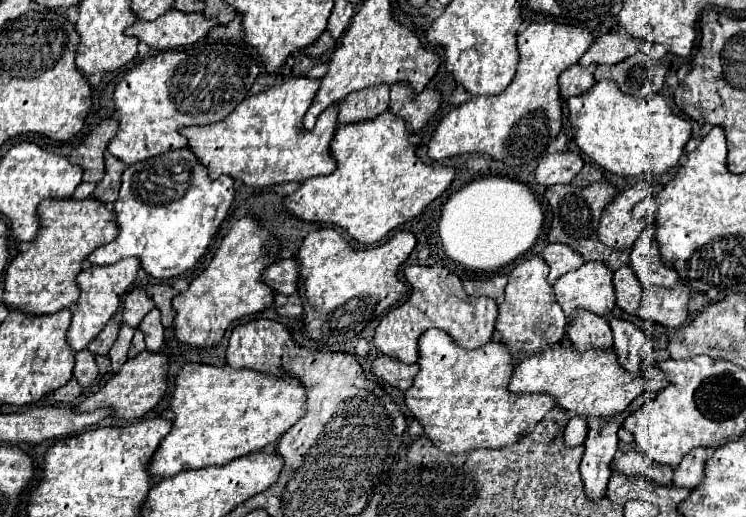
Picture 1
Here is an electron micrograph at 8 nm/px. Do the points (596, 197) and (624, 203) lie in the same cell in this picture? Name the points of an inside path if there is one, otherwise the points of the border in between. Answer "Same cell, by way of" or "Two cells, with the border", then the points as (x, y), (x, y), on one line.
Two cells, with the border (617, 194), (615, 199), (608, 203), (608, 206), (601, 214), (599, 224), (597, 224), (597, 240), (611, 250), (619, 252), (630, 250)

